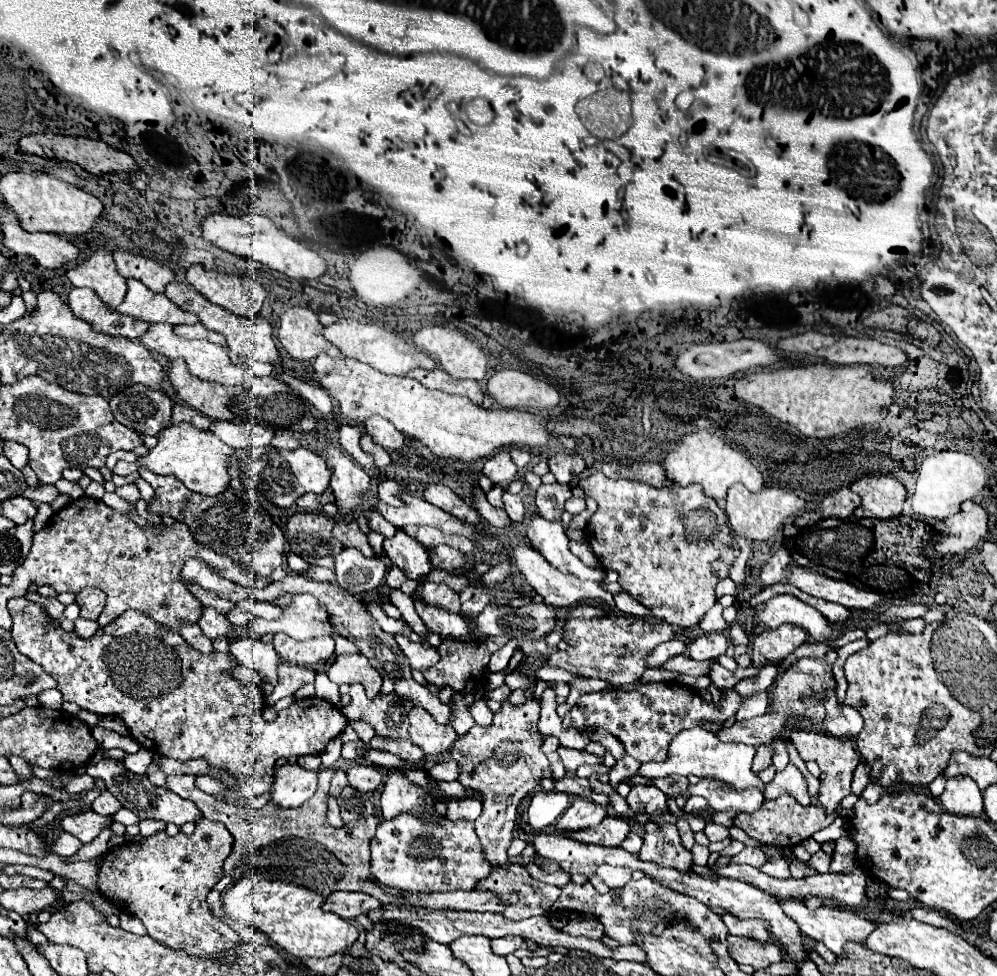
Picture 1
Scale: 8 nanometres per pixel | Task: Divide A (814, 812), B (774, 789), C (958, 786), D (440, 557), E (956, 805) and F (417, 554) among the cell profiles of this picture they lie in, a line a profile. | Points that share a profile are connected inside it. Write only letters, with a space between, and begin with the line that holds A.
A
B
C E
D
F

